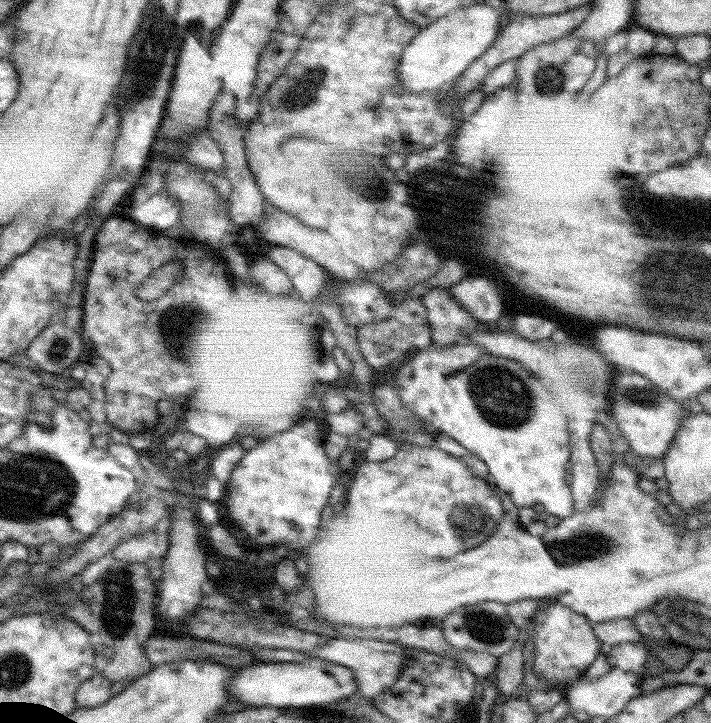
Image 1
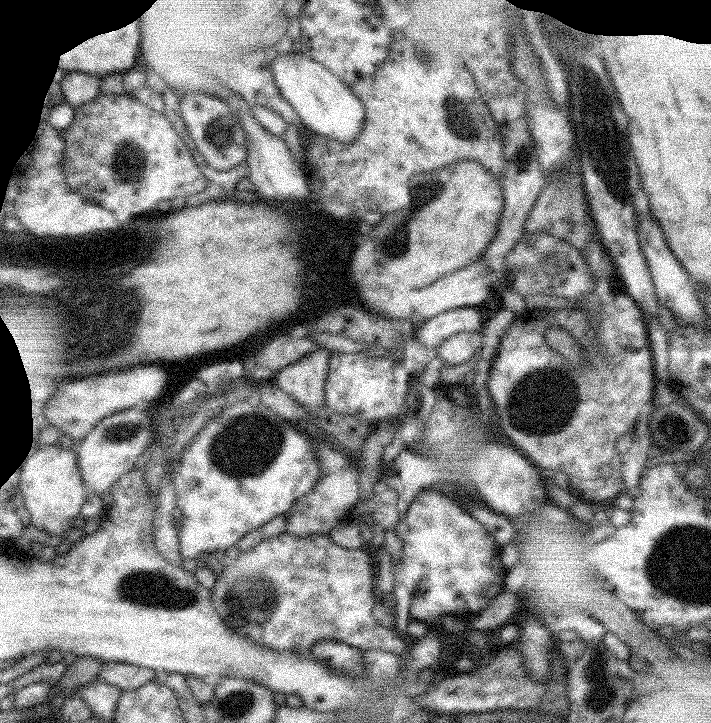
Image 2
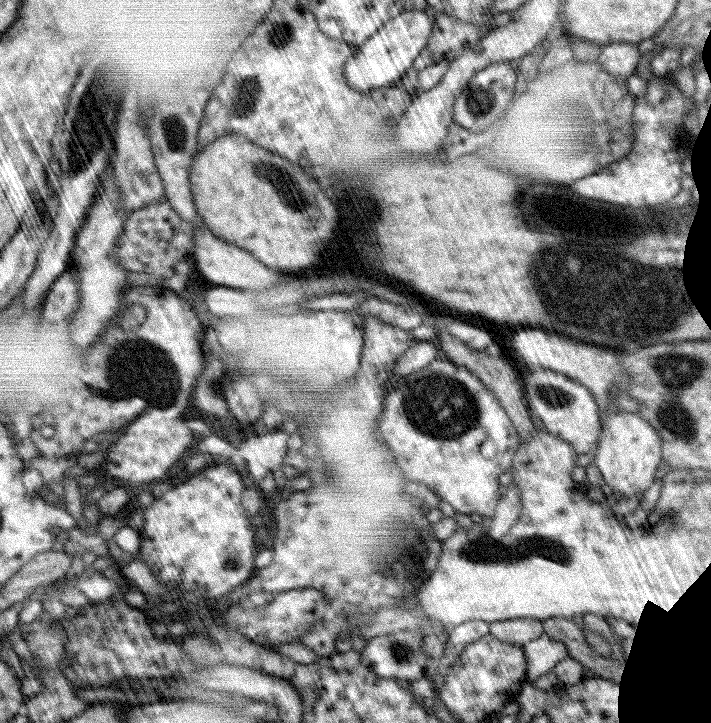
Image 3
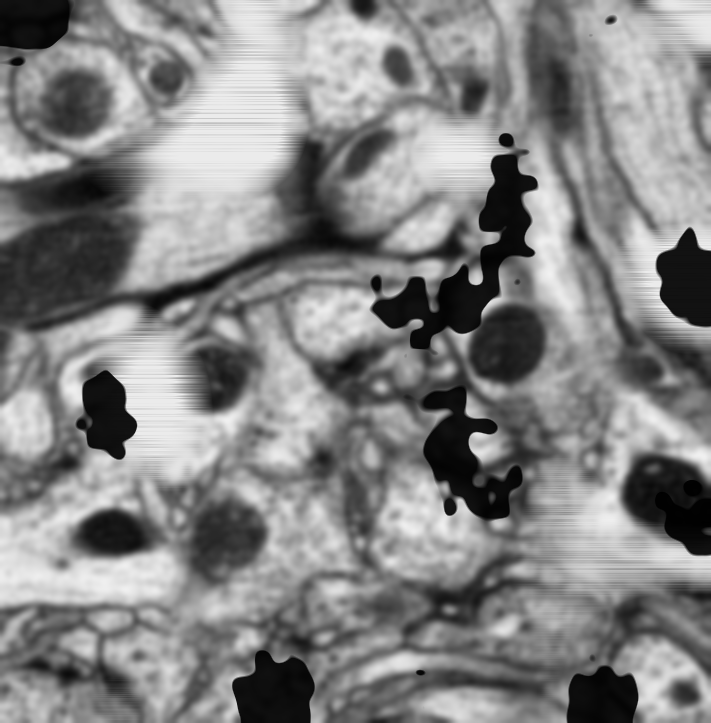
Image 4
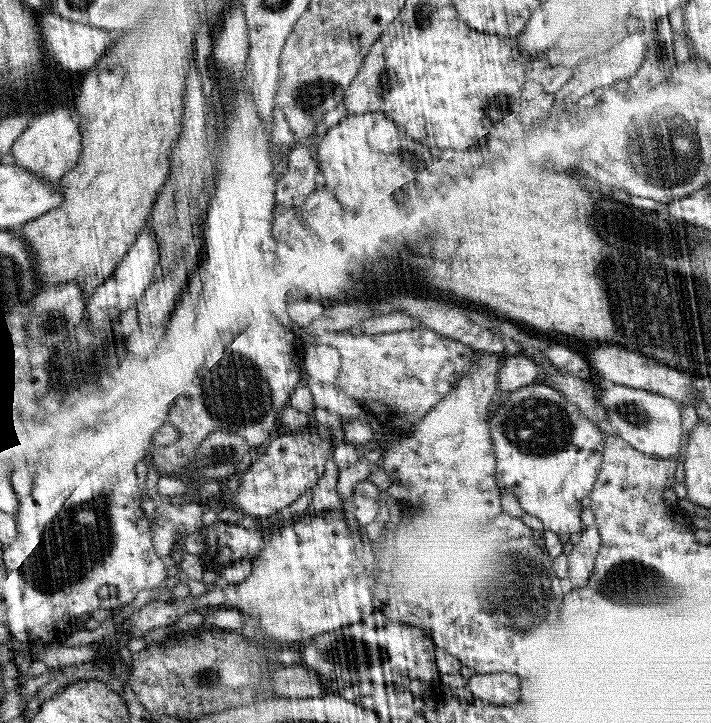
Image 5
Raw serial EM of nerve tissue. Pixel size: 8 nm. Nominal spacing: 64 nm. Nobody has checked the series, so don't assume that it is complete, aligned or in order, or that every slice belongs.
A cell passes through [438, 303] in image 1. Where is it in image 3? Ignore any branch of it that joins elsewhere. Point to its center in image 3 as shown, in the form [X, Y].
[359, 466]

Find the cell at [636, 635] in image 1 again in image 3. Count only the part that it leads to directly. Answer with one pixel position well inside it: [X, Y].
[518, 633]

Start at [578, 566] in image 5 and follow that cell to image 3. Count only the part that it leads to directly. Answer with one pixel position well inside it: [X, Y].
[507, 508]

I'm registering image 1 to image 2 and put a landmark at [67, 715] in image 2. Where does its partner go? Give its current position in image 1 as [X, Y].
[668, 677]

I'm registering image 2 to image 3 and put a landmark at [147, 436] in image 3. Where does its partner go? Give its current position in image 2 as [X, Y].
[504, 470]

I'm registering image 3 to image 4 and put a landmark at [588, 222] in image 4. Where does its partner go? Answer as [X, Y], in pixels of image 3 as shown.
[61, 255]

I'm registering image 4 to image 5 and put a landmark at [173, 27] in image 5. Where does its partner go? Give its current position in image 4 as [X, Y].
[609, 11]

